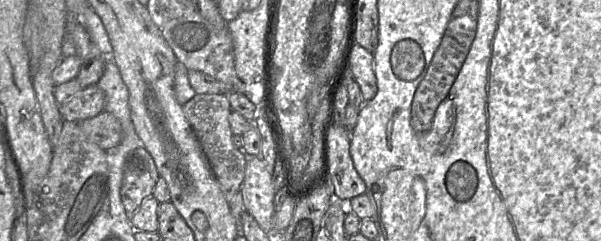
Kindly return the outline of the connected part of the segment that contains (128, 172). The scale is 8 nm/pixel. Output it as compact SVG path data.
M144 146L128 154L120 195L124 209L129 215L139 208L146 197L152 195L159 177L155 162Z

